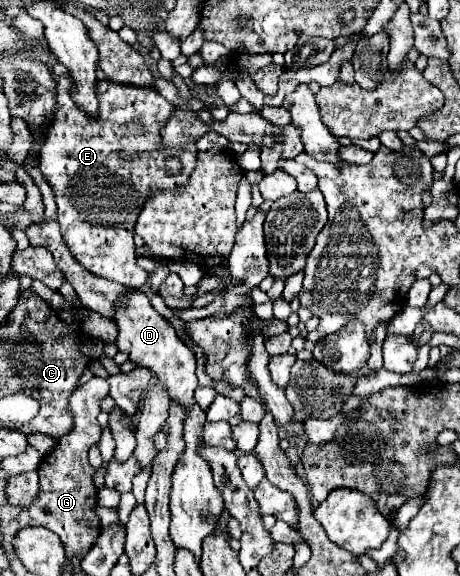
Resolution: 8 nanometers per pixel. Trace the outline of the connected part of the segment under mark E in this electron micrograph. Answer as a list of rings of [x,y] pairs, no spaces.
[[[53,74],[55,82],[57,82],[57,94],[55,94],[55,100],[57,100],[57,110],[55,110],[55,118],[47,130],[47,140],[41,148],[41,160],[39,160],[39,170],[43,174],[43,178],[47,180],[47,184],[53,188],[55,192],[55,202],[57,202],[57,214],[59,214],[59,224],[61,224],[61,236],[65,240],[65,244],[69,246],[69,250],[73,252],[73,256],[77,258],[77,262],[87,268],[91,274],[95,276],[101,276],[101,278],[107,278],[107,280],[113,280],[113,282],[119,282],[123,284],[125,288],[141,288],[145,282],[147,282],[147,272],[143,268],[137,266],[137,254],[135,254],[135,244],[133,244],[133,234],[135,234],[135,224],[137,224],[137,218],[145,206],[145,202],[155,194],[155,192],[161,192],[161,190],[181,190],[187,186],[189,182],[189,176],[167,176],[165,172],[165,162],[163,162],[163,156],[167,156],[167,150],[161,150],[161,128],[169,122],[175,106],[169,104],[155,88],[149,88],[149,86],[131,86],[131,84],[119,84],[119,82],[113,82],[113,80],[97,80],[95,82],[95,94],[97,94],[97,100],[99,100],[99,110],[97,110],[97,116],[89,116],[83,108],[79,108],[75,102],[73,102],[73,84],[75,80],[71,76],[57,76]]]

